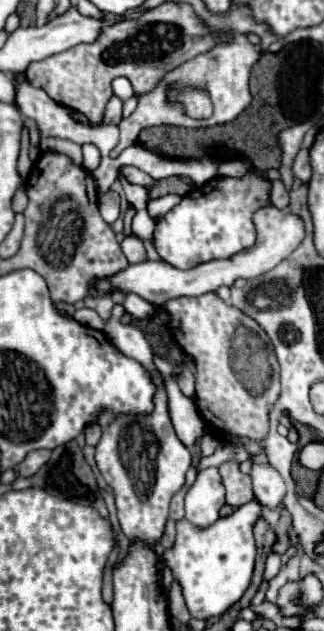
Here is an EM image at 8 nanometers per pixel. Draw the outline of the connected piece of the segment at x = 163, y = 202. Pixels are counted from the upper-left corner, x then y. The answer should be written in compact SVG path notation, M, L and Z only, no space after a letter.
M166 194L166 196L158 198L158 200L150 200L148 212L150 212L150 216L152 216L154 220L158 220L158 218L162 218L170 208L174 208L180 200L182 200L182 196L178 196L178 194Z

